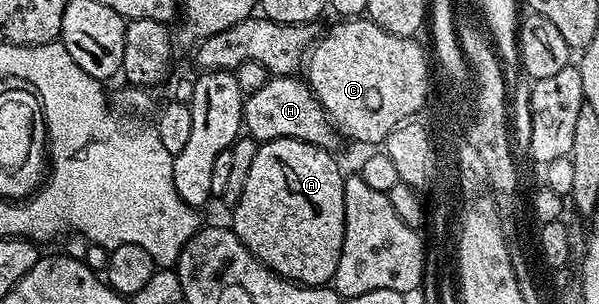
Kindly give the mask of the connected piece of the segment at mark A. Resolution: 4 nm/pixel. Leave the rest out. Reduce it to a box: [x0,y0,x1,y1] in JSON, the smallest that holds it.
[233,138,345,286]

